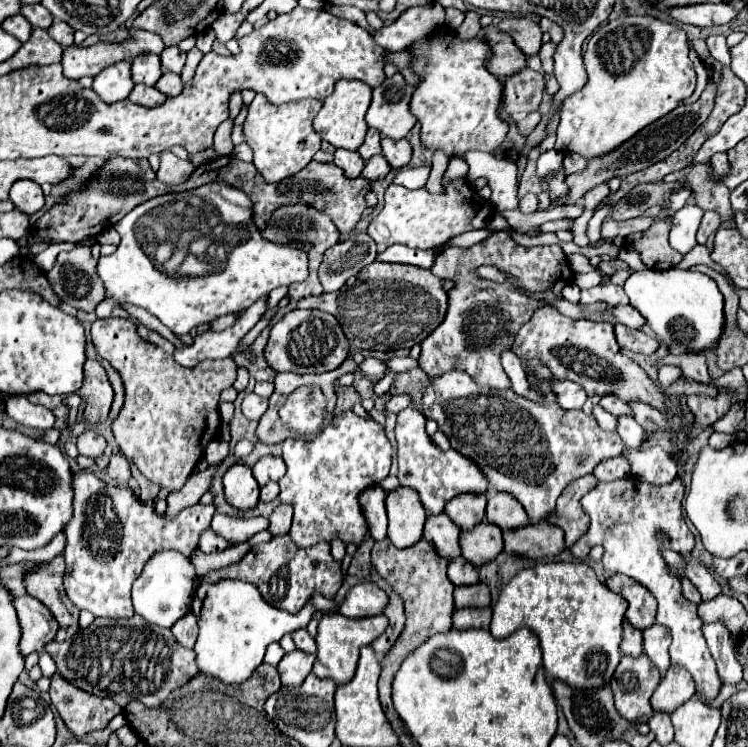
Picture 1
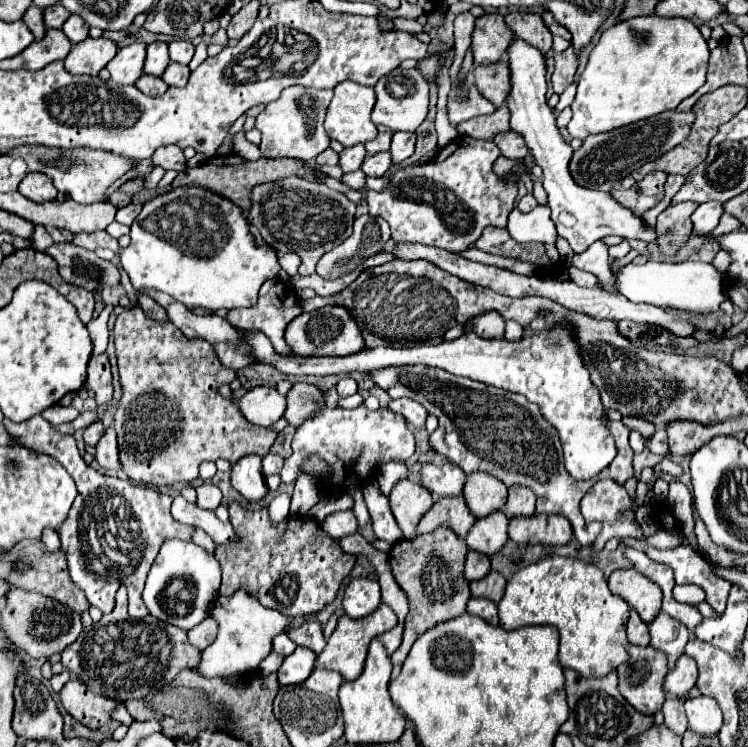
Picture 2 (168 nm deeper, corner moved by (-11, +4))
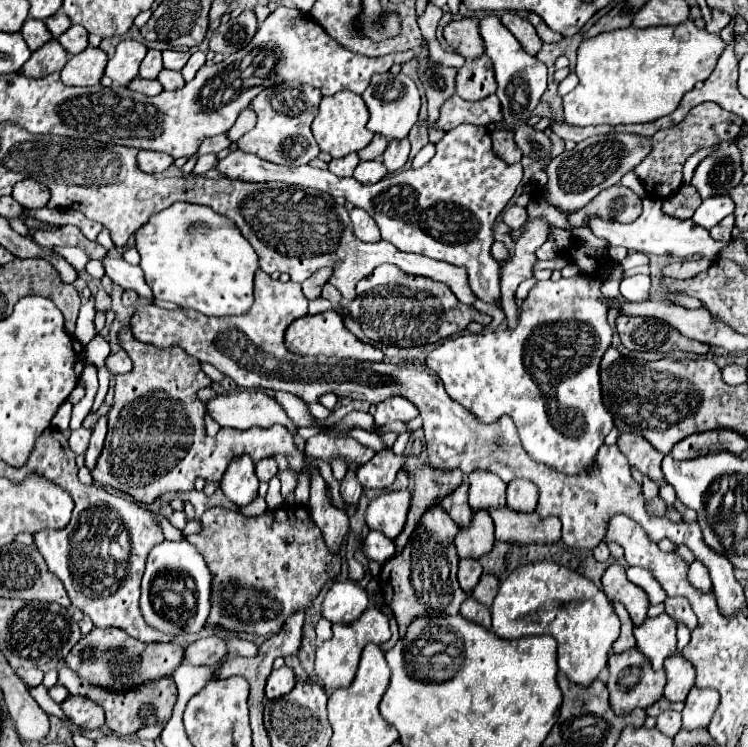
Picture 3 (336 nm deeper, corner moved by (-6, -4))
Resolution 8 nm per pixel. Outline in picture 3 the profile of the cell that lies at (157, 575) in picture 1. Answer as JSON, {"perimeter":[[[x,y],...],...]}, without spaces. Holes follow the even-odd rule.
{"perimeter":[[[186,539],[162,541],[150,551],[142,577],[140,609],[146,623],[162,633],[184,637],[202,631],[210,611],[210,571],[202,555]]]}

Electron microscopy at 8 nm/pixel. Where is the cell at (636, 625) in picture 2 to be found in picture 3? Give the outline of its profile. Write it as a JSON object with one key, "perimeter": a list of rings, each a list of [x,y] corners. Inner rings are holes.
{"perimeter":[[[614,601],[612,605],[614,605],[614,611],[616,611],[616,615],[620,617],[620,623],[622,623],[620,637],[614,641],[612,649],[614,649],[616,653],[622,653],[622,651],[628,651],[628,649],[636,647],[636,639],[634,639],[634,633],[632,633],[634,625],[632,625],[632,619],[630,619],[630,615],[628,615],[628,611],[624,609],[624,605],[622,605],[622,603]]]}

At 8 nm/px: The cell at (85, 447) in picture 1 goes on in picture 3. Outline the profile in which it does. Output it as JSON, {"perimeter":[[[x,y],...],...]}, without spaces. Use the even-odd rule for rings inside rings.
{"perimeter":[[[80,427],[76,431],[72,431],[68,443],[70,443],[70,449],[76,453],[76,455],[82,455],[88,447],[88,441],[90,441],[90,429],[86,427]]]}

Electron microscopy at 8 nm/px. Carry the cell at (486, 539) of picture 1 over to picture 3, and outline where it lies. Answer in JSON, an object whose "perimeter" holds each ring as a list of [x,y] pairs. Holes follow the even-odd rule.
{"perimeter":[[[476,511],[470,525],[458,529],[454,545],[460,559],[464,557],[480,559],[482,555],[490,553],[494,545],[494,523],[490,515],[486,511]]]}

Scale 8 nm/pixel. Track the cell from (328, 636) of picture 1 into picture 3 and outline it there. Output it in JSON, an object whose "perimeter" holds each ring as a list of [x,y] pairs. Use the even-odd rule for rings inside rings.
{"perimeter":[[[370,605],[356,621],[348,625],[332,625],[332,637],[316,649],[316,675],[326,683],[326,691],[348,687],[356,675],[360,653],[366,643],[386,643],[390,639],[388,617],[374,605]]]}

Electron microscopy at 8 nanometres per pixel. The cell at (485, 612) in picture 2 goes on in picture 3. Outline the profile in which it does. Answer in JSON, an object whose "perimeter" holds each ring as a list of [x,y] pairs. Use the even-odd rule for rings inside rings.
{"perimeter":[[[470,595],[460,607],[460,615],[466,617],[468,621],[474,621],[474,623],[482,625],[484,629],[490,629],[490,609],[486,605],[478,603],[476,599],[472,599]]]}

